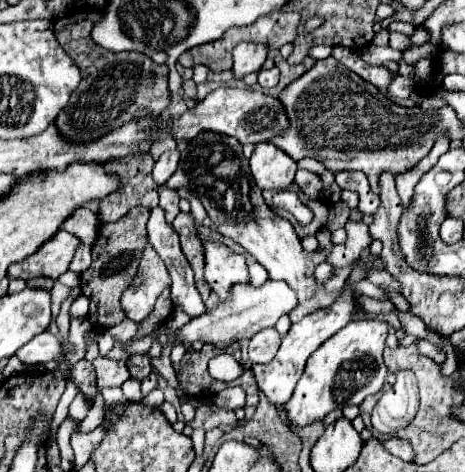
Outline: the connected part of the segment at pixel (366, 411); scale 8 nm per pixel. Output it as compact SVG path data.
M374 394L374 396L368 396L368 398L360 404L360 416L362 416L362 420L364 420L364 424L366 424L366 428L368 428L370 432L376 432L376 430L372 428L372 424L370 424L370 412L372 412L372 408L376 406L378 398L380 398L380 394Z

